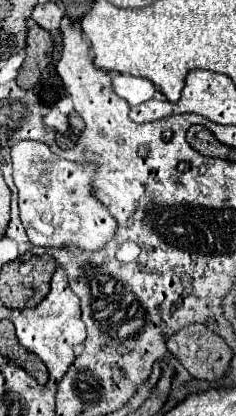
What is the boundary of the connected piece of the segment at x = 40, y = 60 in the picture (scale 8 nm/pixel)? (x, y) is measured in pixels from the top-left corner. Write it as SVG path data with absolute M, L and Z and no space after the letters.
M37 24L29 26L29 36L27 36L27 58L25 64L19 70L17 76L17 84L23 90L29 90L37 84L39 76L43 74L43 70L53 62L53 38L47 30L39 28Z

